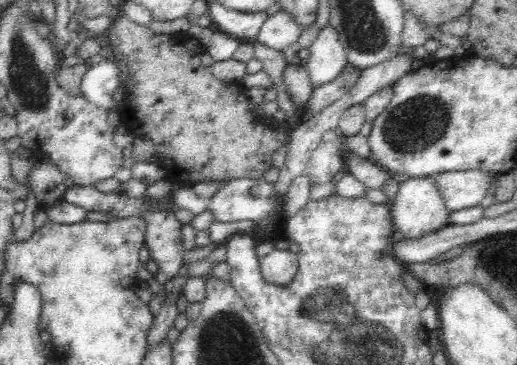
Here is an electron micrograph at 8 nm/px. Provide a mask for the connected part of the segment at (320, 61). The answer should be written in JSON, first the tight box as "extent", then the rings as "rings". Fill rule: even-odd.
{"extent":[306,25,348,87],"rings":[[[331,25],[318,34],[308,49],[311,55],[306,68],[313,87],[333,81],[348,64],[347,53]]]}

